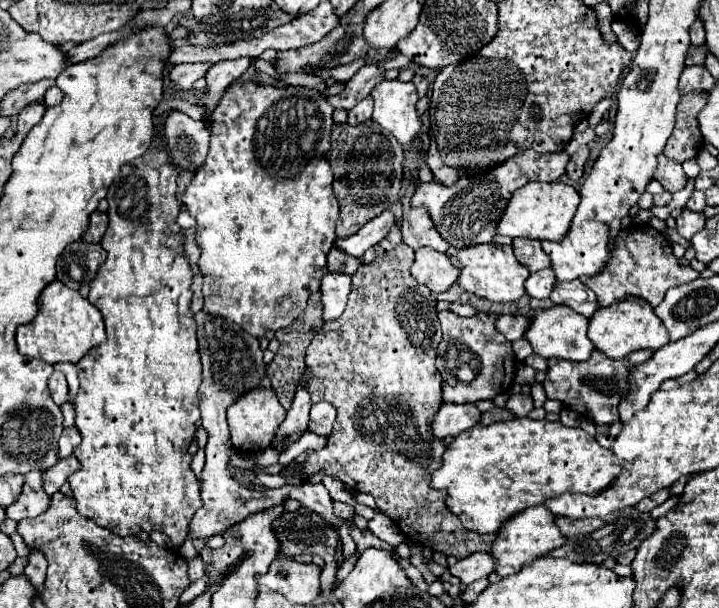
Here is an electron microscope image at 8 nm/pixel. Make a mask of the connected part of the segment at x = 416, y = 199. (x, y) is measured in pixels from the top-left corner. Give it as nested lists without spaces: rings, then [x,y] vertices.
[[[523,150],[515,158],[507,160],[501,166],[495,166],[485,172],[477,172],[471,176],[463,176],[451,186],[443,186],[439,182],[419,184],[413,194],[413,206],[425,206],[435,222],[437,232],[455,248],[469,248],[475,244],[491,242],[495,236],[495,226],[503,216],[509,196],[525,186],[531,180],[537,182],[555,182],[565,174],[565,166],[569,162],[567,152],[555,154],[537,154],[533,150]]]

